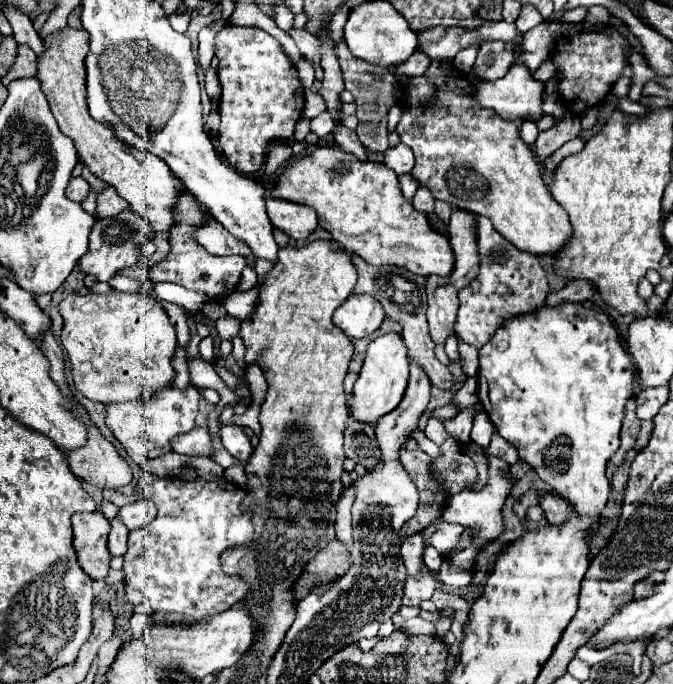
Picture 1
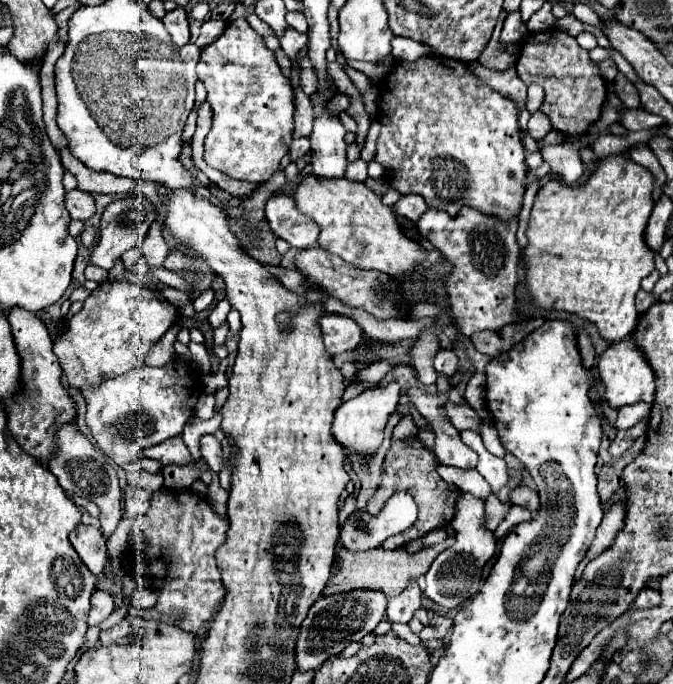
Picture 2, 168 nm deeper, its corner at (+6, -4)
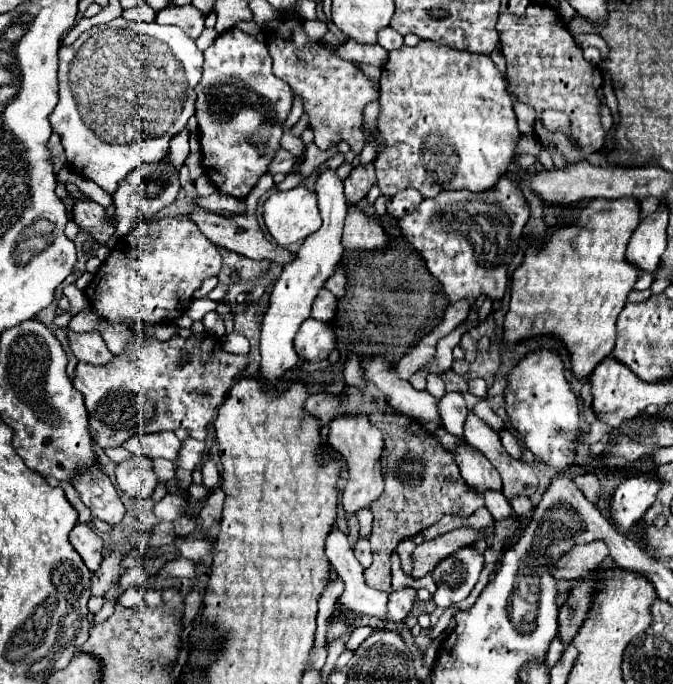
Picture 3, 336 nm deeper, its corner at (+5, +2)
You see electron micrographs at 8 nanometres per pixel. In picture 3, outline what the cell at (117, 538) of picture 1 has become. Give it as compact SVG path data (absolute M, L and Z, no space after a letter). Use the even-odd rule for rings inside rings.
M89 467L89 471L79 473L71 483L79 491L81 501L91 509L93 517L99 517L109 525L117 525L123 519L125 507L101 467Z

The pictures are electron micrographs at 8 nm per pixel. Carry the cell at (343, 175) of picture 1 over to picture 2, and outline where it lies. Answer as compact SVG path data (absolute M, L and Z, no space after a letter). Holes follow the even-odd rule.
M304 175L302 183L294 189L292 199L296 207L320 225L318 245L330 253L340 255L346 263L360 269L376 269L394 277L404 277L408 271L428 259L428 251L408 239L398 223L392 205L384 205L382 197L368 189L364 183L340 179L324 179L318 175Z

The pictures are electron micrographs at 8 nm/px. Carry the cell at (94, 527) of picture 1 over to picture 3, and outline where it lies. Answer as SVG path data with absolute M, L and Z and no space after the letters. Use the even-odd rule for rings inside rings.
M77 523L71 529L69 543L81 555L81 559L87 565L89 571L97 571L99 569L99 565L103 561L103 553L101 553L103 551L103 541L99 539L99 535L89 525Z

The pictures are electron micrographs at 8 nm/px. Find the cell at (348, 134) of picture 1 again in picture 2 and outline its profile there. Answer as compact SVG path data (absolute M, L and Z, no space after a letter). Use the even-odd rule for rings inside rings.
M358 157L356 161L350 161L346 165L346 177L352 181L366 181L368 173L366 173L366 163Z

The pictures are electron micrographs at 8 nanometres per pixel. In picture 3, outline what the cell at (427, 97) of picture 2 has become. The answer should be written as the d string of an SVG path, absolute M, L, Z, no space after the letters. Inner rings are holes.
M429 41L389 51L389 59L381 73L379 107L377 127L387 149L373 165L377 169L377 185L385 197L397 195L409 187L417 189L423 197L435 197L441 191L459 189L481 193L491 189L497 179L507 173L507 167L513 161L515 143L519 141L513 97L507 93L503 73L487 55L473 55Z

